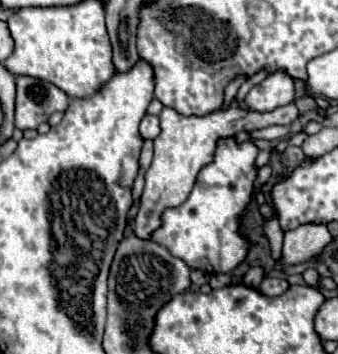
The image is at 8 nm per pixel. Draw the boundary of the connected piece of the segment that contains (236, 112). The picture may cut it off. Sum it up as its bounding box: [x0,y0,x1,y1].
[135,99,299,239]

